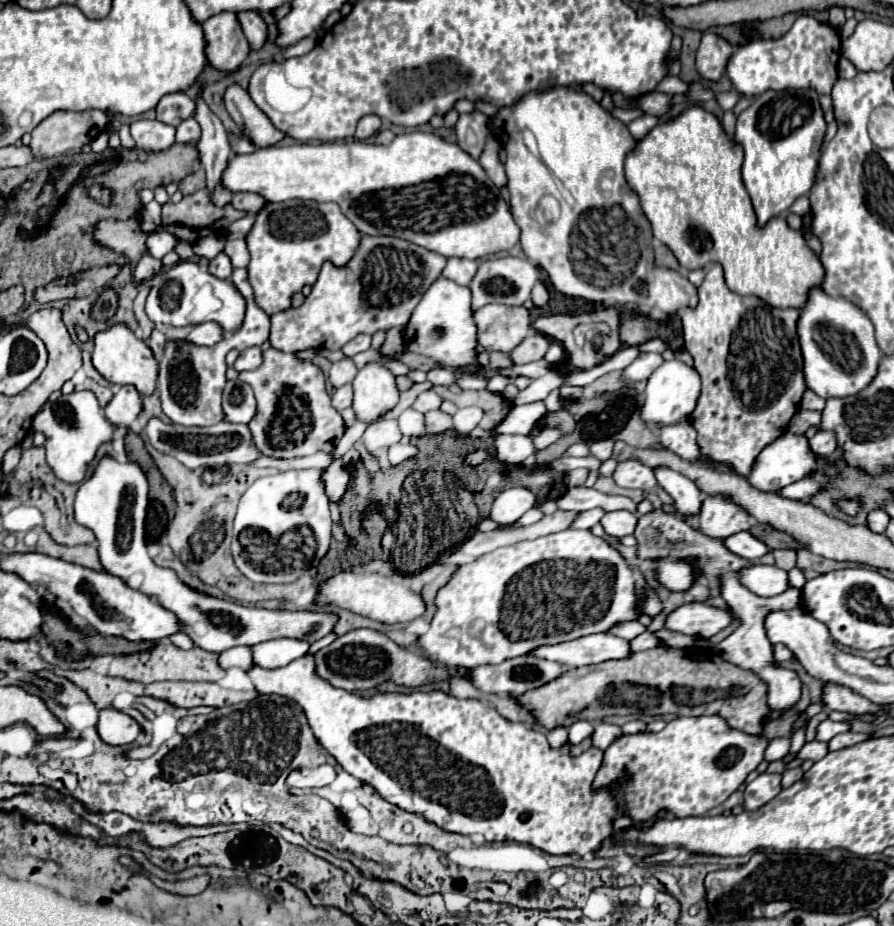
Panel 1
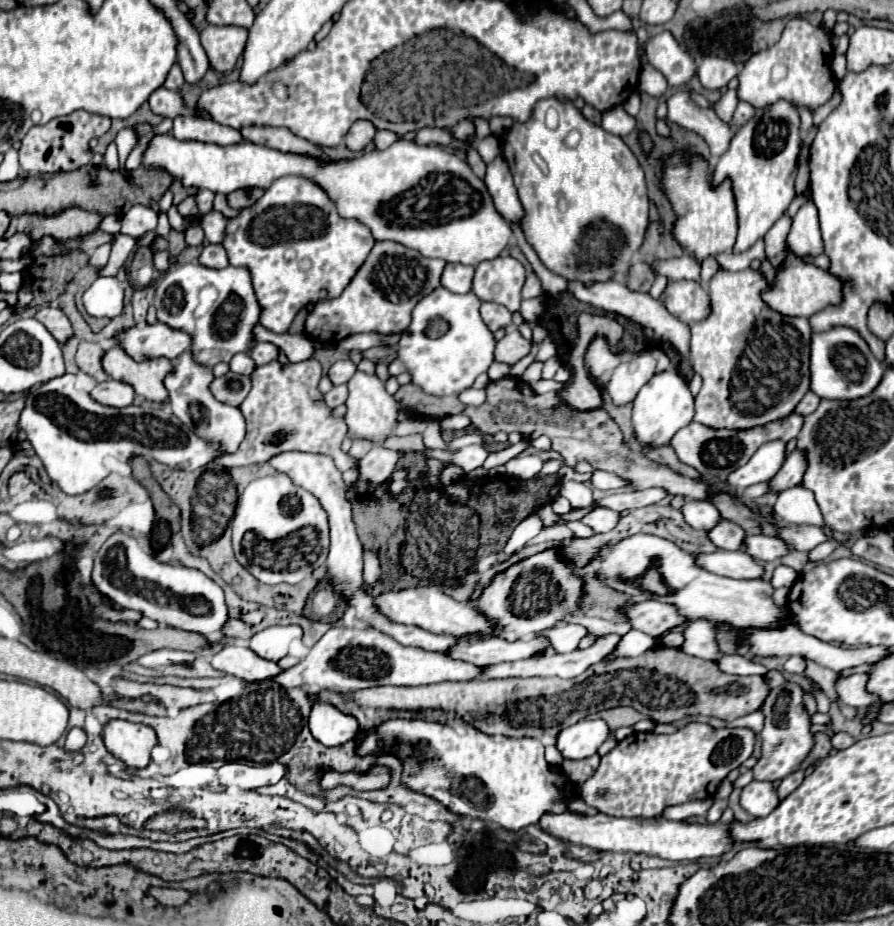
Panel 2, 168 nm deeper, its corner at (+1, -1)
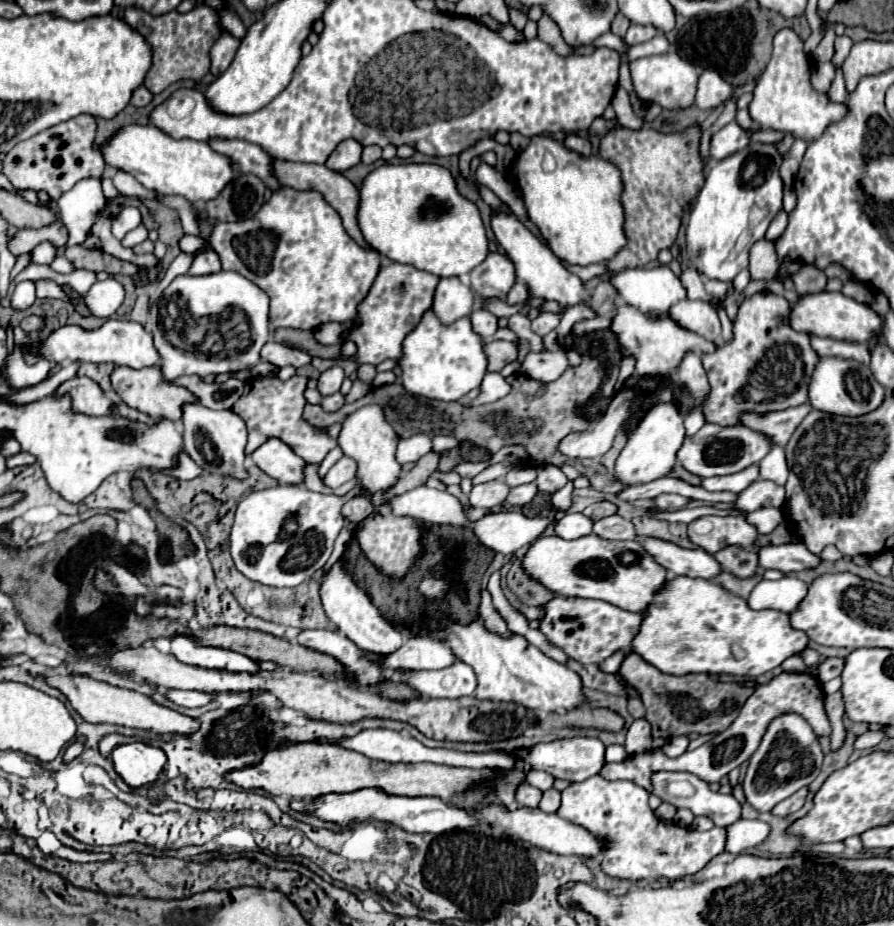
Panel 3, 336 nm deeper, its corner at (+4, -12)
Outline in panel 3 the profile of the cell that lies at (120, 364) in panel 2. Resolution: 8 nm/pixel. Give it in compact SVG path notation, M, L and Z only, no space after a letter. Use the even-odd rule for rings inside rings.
M115 367L115 371L111 373L111 383L123 403L127 403L131 409L147 413L155 419L165 417L171 421L179 421L181 419L181 405L187 401L195 401L195 397L185 387L167 381L159 367L145 367L143 371L135 371L131 367Z

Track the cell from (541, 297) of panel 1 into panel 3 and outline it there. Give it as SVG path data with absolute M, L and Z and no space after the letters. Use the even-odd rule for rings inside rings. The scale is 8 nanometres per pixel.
M517 281L515 287L513 287L513 289L509 291L509 295L507 295L507 303L509 303L509 305L523 305L523 303L527 301L527 297L529 297L527 285L521 283L521 281Z

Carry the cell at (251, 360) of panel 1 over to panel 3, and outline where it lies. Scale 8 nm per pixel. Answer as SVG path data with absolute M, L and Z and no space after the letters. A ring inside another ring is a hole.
M267 341L261 349L261 361L267 361L275 367L293 365L297 369L297 367L307 365L311 361L311 357L301 349L293 349L293 347L285 347L281 343L275 343L275 341Z

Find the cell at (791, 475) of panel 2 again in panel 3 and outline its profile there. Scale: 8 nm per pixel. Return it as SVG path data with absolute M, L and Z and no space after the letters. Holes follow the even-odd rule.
M755 481L747 491L739 493L737 509L755 511L759 507L783 507L785 505L785 487L773 481Z

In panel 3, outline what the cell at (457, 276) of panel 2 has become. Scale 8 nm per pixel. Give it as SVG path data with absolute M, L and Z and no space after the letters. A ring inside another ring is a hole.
M445 277L439 281L435 289L435 303L433 311L441 319L441 323L449 325L461 317L467 317L471 313L473 305L473 291L467 285L467 281L459 277Z

